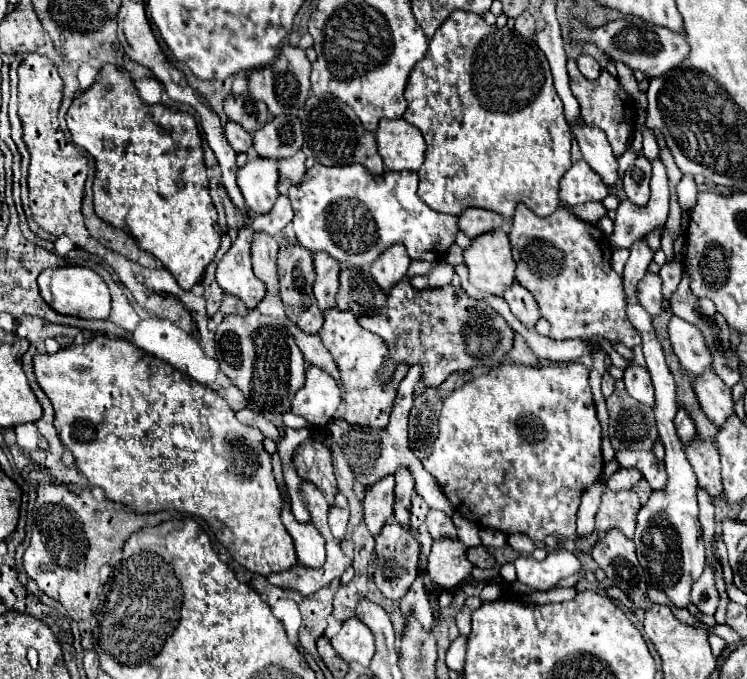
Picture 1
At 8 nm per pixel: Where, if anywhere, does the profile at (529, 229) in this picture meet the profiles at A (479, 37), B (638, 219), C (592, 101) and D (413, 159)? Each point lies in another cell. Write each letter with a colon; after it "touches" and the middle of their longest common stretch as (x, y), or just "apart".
A: touches (533, 211)
B: touches (609, 242)
C: apart
D: apart

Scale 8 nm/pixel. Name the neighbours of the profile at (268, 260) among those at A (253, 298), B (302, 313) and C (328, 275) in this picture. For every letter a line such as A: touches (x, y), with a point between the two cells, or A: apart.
A: touches (252, 264)
B: touches (276, 270)
C: apart

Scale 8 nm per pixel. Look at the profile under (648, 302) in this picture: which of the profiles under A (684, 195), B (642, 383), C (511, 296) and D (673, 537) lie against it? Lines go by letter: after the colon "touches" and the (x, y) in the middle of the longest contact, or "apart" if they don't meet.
A: apart
B: apart
C: apart
D: touches (638, 299)

